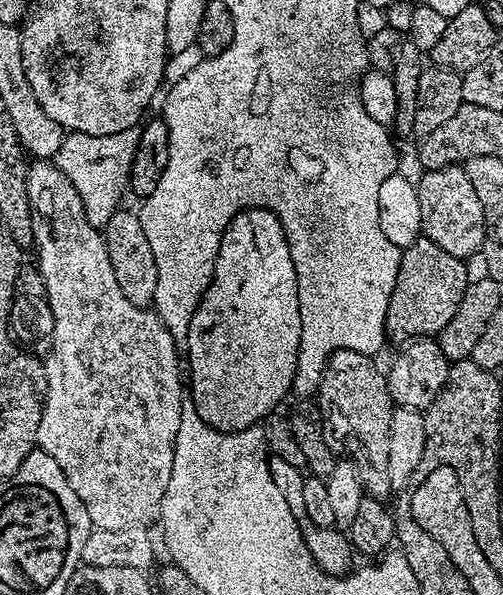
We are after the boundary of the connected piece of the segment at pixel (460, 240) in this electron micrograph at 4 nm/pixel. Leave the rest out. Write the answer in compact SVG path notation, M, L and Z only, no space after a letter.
M457 164L441 166L437 170L426 170L420 176L421 182L416 183L416 188L421 205L422 235L456 258L469 260L472 254L480 255L485 245L485 213L464 169Z

